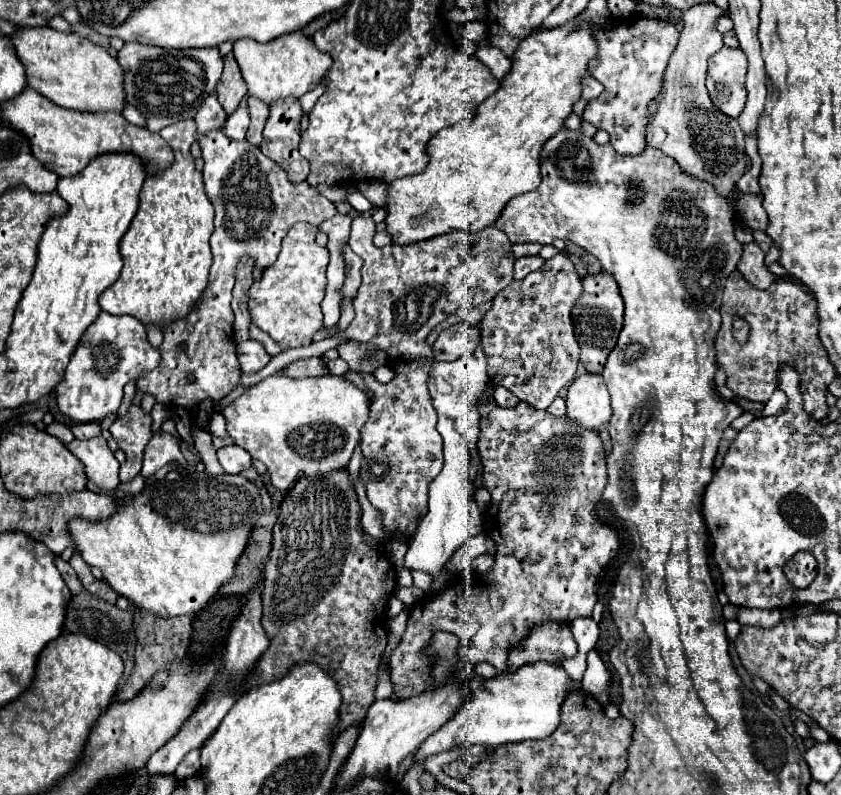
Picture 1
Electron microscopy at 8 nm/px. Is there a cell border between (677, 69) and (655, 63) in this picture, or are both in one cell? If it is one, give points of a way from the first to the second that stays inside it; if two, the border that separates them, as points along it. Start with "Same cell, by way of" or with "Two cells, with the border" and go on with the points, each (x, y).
Two cells, with the border (647, 144), (649, 104), (651, 100), (654, 100), (661, 93), (662, 77), (672, 53), (676, 50), (680, 32)

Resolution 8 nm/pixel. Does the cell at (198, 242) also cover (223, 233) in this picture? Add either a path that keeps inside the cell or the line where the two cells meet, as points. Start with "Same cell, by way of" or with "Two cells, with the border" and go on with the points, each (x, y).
Two cells, with the border (209, 281), (210, 267), (213, 263), (209, 240), (214, 230), (213, 220), (215, 211), (208, 197)

